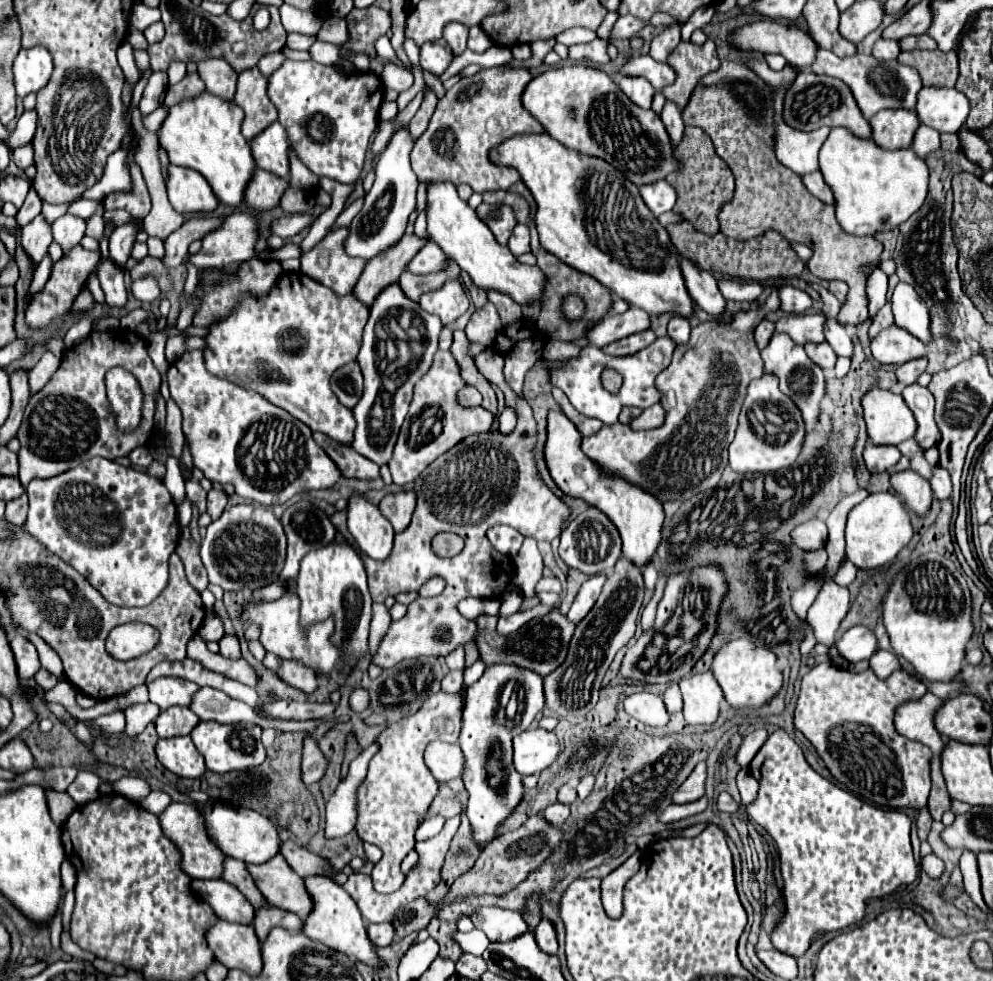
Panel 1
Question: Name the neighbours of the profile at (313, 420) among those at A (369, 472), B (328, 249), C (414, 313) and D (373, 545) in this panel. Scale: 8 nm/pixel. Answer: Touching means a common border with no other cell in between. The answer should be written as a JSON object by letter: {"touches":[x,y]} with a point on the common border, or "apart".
{"A":{"touches":[331,439]},"B":{"touches":[324,285]},"C":{"touches":[362,335]},"D":"apart"}

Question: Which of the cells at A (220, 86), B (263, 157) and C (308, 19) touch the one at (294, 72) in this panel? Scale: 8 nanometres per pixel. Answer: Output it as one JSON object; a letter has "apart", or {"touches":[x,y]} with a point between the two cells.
{"A":"apart","B":{"touches":[285,132]},"C":"apart"}

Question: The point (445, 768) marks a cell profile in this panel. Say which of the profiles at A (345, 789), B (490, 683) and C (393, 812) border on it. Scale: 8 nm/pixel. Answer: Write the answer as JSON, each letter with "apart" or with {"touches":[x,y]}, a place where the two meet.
{"A":"apart","B":{"touches":[463,758]},"C":{"touches":[424,759]}}

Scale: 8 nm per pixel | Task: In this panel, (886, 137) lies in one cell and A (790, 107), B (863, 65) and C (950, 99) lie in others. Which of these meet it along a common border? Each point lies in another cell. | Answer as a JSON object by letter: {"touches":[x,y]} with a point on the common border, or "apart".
{"A":{"touches":[870,129]},"B":{"touches":[890,108]},"C":{"touches":[917,116]}}

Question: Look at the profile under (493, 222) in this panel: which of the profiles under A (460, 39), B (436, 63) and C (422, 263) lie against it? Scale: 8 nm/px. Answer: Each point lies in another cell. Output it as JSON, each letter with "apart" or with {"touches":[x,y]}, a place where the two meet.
{"A":"apart","B":"apart","C":"apart"}

